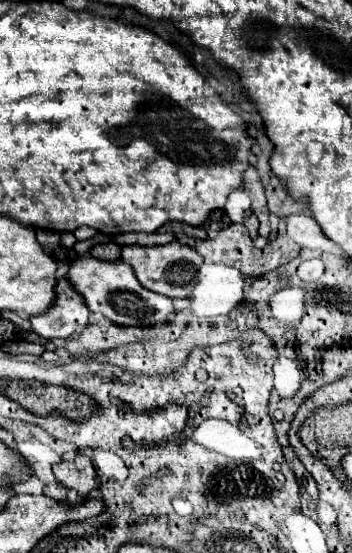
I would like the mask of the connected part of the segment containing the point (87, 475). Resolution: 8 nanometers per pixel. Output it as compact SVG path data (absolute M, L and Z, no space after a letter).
M78 454L76 460L72 460L72 462L56 464L54 476L62 486L76 490L84 500L90 496L92 490L98 488L98 474L96 474L92 462L82 454Z

